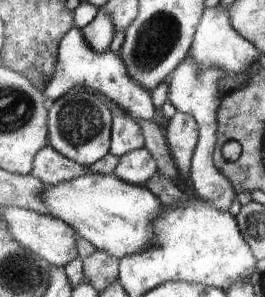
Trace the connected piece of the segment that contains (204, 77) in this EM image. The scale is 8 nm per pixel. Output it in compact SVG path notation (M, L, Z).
M185 56L182 62L174 68L167 76L167 102L175 108L176 111L188 114L197 123L197 144L191 155L191 164L189 172L217 172L212 161L212 152L217 140L215 136L215 116L219 112L219 102L223 98L224 93L219 88L219 82L223 80L223 76L227 76L229 72L219 70L219 68L209 68L209 70L199 70L195 62Z

